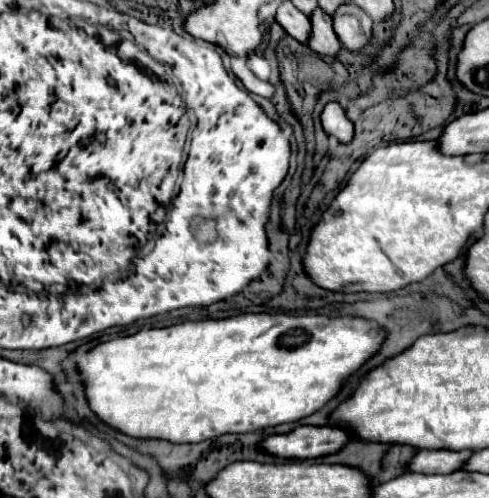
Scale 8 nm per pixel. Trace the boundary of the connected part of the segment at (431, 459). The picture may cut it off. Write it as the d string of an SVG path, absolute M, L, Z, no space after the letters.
M421 449L411 461L415 473L453 473L459 471L473 451L451 451L451 449Z

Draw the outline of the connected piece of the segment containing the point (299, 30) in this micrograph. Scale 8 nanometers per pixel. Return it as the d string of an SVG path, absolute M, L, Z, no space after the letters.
M283 1L279 5L277 23L287 31L287 35L297 39L299 43L303 43L303 45L309 43L311 21L305 15L301 15L301 11L297 11L297 7L293 7L291 1Z

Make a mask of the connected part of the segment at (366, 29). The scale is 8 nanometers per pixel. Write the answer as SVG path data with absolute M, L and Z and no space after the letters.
M347 3L333 15L333 27L345 49L361 51L373 37L373 21L357 5Z

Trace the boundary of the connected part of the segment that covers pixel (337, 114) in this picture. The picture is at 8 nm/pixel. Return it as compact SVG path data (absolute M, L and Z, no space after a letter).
M329 103L325 111L321 113L321 123L327 135L335 137L341 143L351 143L353 141L353 123L349 121L345 109L339 103Z

